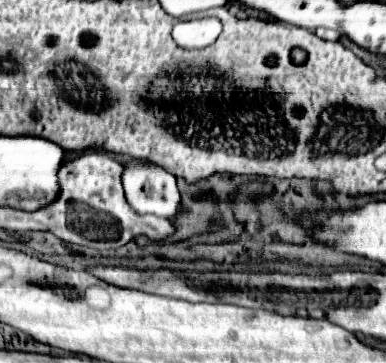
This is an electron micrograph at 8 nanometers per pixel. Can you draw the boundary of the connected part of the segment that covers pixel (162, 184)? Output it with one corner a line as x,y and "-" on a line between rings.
122,162
122,184
128,202
140,214
158,214
174,218
180,204
176,178
154,162

